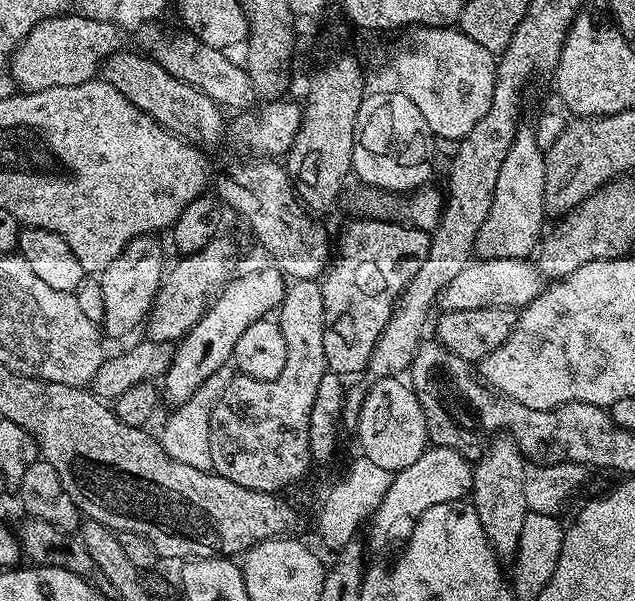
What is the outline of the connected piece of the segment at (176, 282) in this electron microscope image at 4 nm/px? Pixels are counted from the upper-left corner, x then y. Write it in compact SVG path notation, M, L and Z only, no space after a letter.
M219 234L209 241L203 250L191 252L180 257L177 265L170 267L161 277L161 285L155 294L155 302L149 311L149 318L143 325L143 332L148 339L156 344L173 344L180 342L195 326L210 303L224 290L226 284L235 276L235 270L229 265L233 256L233 244Z

